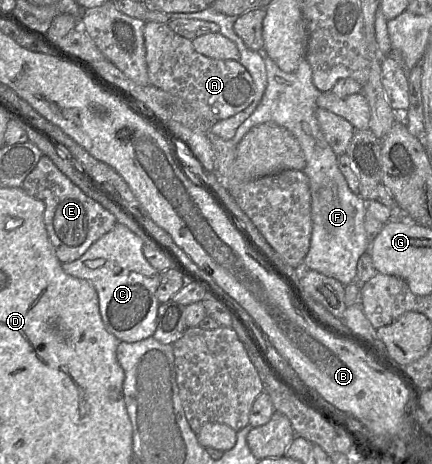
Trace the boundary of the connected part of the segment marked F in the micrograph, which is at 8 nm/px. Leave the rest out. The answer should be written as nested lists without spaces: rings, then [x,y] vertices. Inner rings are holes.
[[[266,55],[264,62],[267,86],[263,98],[255,111],[237,128],[231,142],[237,145],[252,127],[265,122],[274,122],[294,135],[306,160],[303,171],[309,180],[313,220],[310,247],[301,264],[301,271],[315,270],[337,279],[344,286],[348,285],[357,279],[357,262],[360,256],[367,252],[373,239],[396,214],[396,210],[376,200],[365,200],[349,188],[339,169],[338,156],[326,141],[316,118],[316,101],[321,92],[313,84],[308,61],[303,59],[292,73],[282,71]]]

